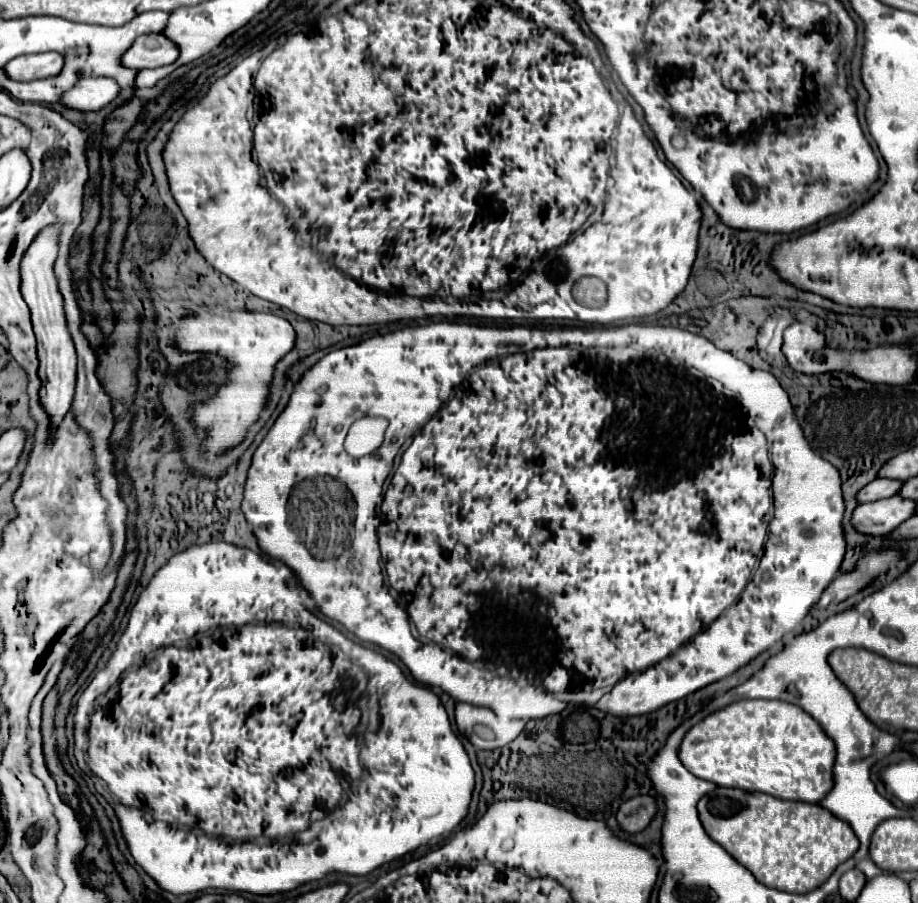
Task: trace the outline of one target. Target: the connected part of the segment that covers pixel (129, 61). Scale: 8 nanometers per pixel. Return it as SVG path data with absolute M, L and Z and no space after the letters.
M161 33L157 35L139 35L133 41L133 47L121 55L121 63L129 69L155 69L161 65L169 65L177 59L177 47L163 37Z

